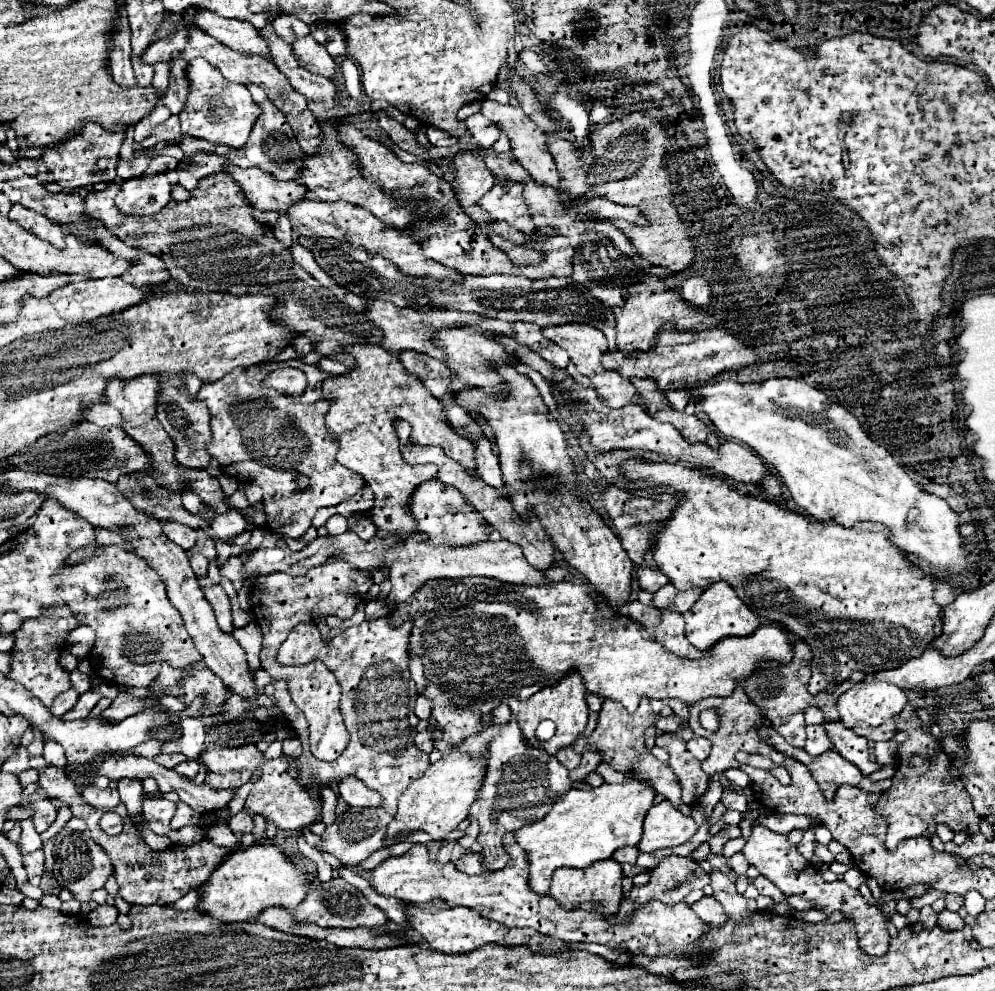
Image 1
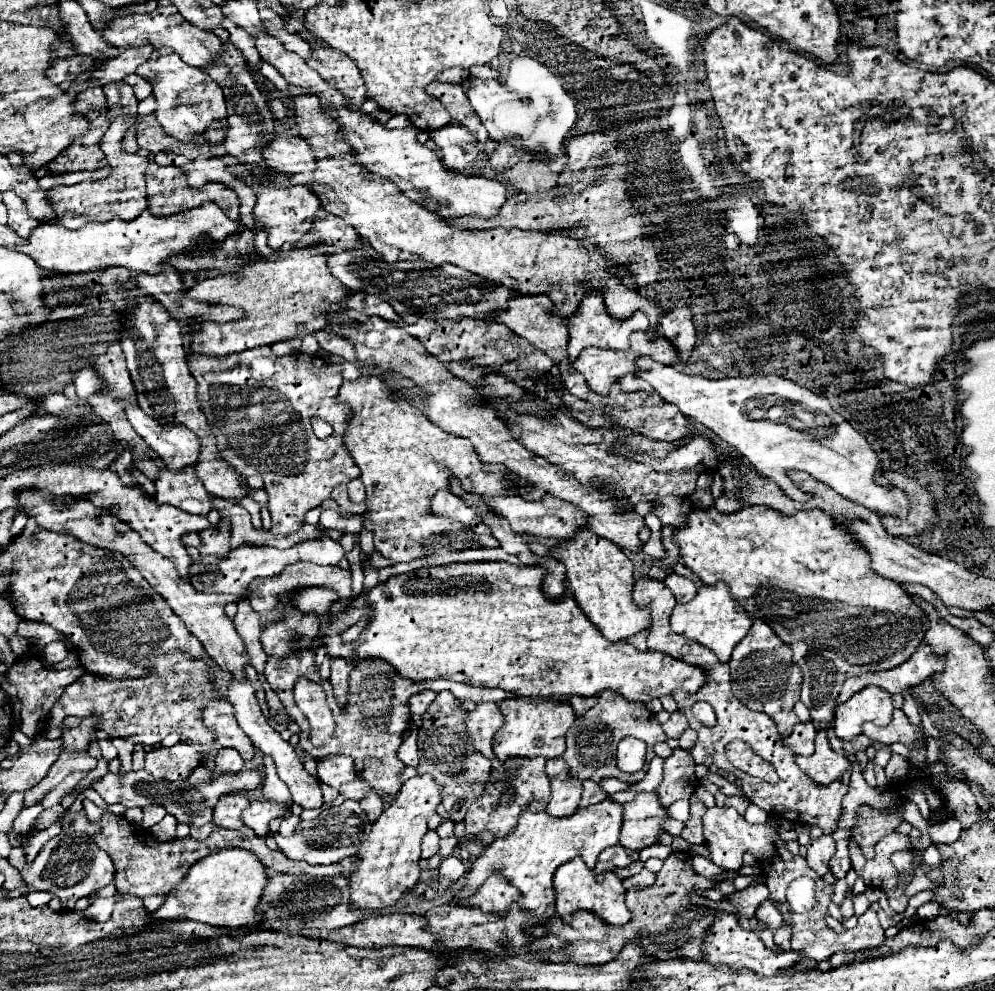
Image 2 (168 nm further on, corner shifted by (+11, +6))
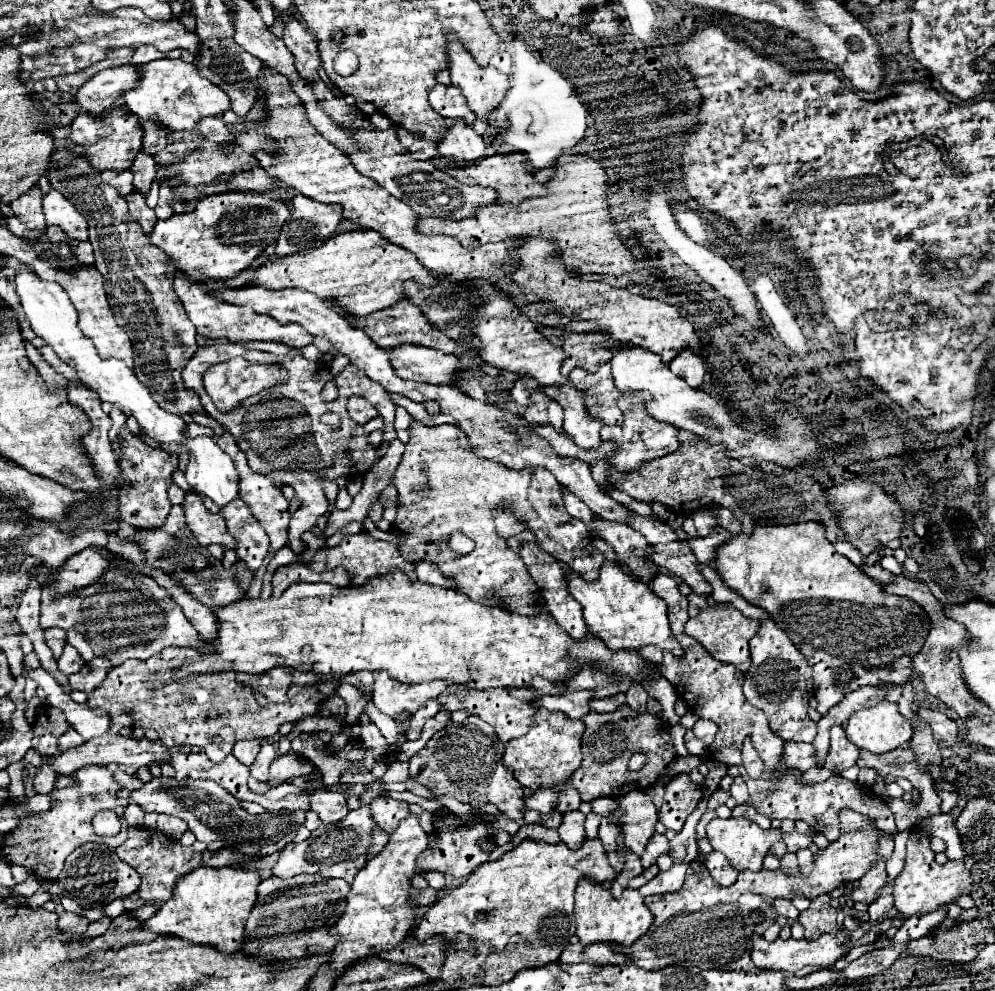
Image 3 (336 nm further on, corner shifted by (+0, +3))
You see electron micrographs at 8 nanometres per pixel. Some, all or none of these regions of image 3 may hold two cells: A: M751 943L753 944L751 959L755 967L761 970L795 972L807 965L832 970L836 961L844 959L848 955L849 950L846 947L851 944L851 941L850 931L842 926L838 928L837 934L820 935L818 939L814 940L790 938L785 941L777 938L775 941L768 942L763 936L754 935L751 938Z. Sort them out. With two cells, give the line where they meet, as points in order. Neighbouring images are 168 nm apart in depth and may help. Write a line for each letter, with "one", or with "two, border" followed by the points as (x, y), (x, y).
A: one

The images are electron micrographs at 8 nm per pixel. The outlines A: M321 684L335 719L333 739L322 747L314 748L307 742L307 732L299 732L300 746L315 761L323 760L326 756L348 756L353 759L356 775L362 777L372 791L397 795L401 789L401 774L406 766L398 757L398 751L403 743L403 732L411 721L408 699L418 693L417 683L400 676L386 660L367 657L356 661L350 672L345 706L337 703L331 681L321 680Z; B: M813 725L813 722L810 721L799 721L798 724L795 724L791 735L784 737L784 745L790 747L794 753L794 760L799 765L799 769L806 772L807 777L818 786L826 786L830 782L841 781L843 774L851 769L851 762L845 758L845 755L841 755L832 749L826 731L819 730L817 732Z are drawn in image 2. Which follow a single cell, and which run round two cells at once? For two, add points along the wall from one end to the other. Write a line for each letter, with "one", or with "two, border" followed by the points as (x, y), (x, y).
A: one
B: two, border (818, 732), (813, 740), (813, 751), (811, 754), (794, 755)

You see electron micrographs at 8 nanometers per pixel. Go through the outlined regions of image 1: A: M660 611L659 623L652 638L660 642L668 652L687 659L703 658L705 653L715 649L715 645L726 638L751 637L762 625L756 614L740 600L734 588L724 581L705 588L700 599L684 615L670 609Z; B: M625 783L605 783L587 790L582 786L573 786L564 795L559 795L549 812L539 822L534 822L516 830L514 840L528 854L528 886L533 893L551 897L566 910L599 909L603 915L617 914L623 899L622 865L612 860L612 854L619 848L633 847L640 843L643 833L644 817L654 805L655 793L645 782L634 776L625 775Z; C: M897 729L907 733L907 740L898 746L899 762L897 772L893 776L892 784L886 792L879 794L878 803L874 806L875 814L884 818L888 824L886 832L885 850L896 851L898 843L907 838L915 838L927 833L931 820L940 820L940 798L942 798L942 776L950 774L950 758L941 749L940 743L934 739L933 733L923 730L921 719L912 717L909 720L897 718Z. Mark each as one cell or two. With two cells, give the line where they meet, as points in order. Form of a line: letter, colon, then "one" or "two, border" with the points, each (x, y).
A: two, border (683, 615), (685, 637), (693, 645), (705, 652)
B: two, border (611, 857), (594, 861), (582, 869), (577, 867), (559, 867), (551, 876), (549, 896)
C: one

